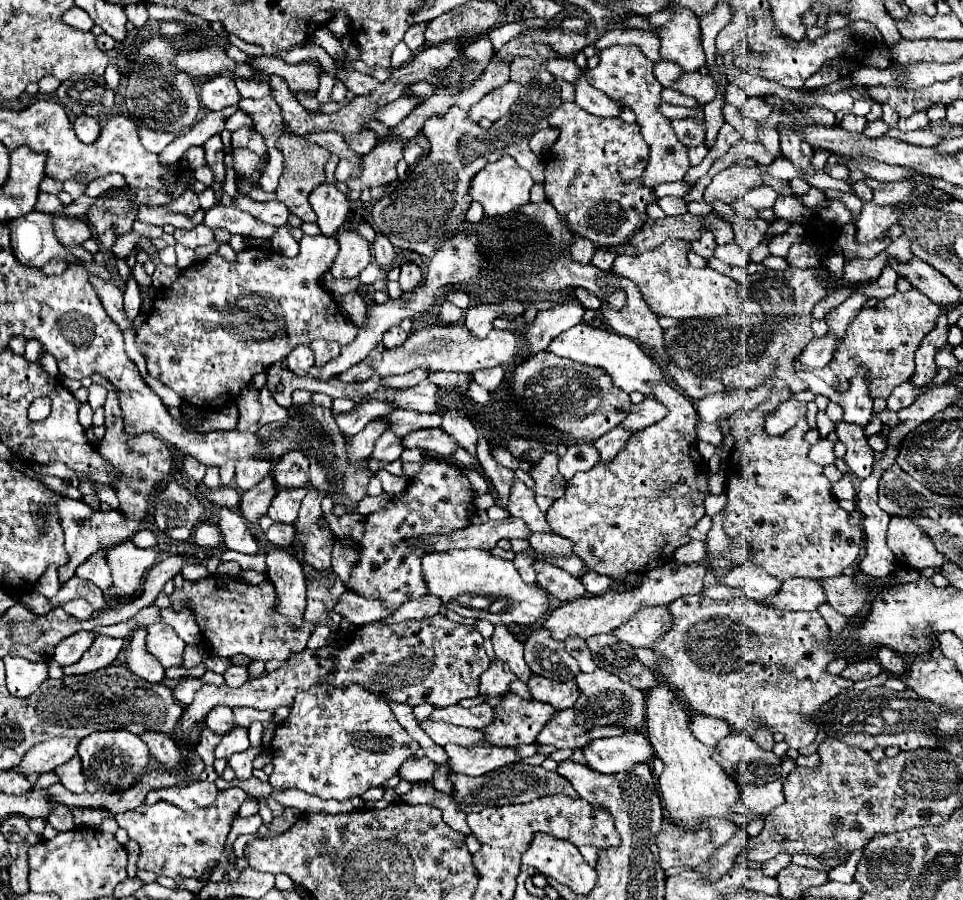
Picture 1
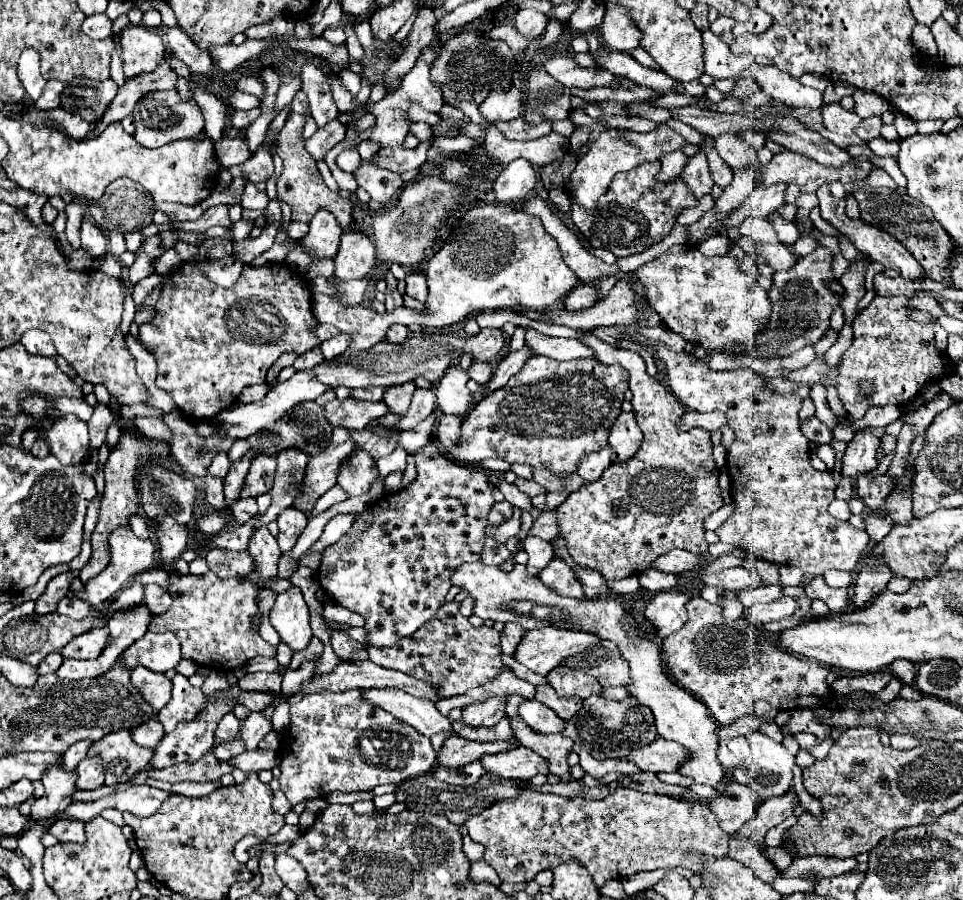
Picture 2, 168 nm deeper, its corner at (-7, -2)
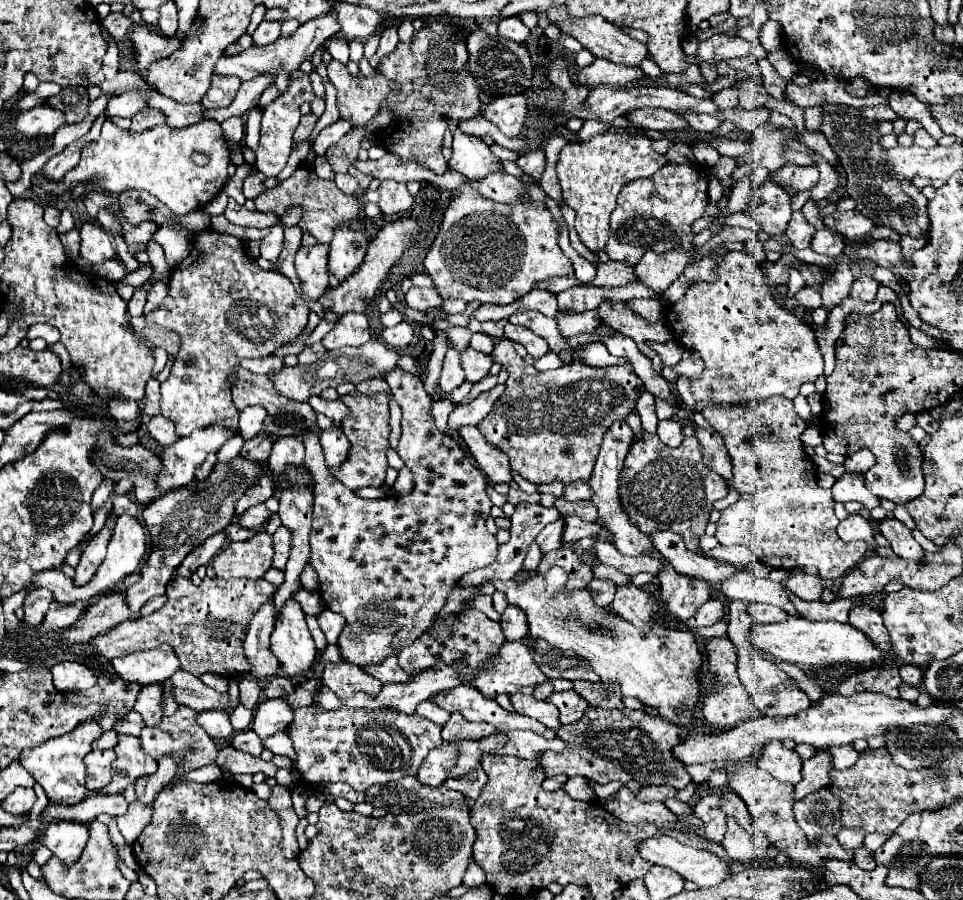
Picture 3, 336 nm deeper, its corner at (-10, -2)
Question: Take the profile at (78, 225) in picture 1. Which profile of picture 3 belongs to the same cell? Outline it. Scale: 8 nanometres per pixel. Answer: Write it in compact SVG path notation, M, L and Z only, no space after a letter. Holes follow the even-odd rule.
M84 223L80 227L80 239L80 257L84 257L90 265L114 259L116 251L112 247L110 233L106 233L100 225Z

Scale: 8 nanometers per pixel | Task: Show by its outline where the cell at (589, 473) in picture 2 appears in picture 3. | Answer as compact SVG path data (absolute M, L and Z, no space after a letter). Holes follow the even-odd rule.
M582 481L582 483L566 485L562 499L566 499L566 501L586 501L586 499L590 499L590 495L592 495L592 491L590 491L588 481Z

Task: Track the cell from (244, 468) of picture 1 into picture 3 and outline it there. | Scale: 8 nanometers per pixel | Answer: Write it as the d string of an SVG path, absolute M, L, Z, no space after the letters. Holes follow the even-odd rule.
M268 475L262 477L262 481L256 485L256 487L250 487L246 491L246 495L236 503L236 515L240 517L242 513L246 513L250 507L258 505L258 503L264 503L268 501L270 497L274 495L274 487L272 487L272 481Z

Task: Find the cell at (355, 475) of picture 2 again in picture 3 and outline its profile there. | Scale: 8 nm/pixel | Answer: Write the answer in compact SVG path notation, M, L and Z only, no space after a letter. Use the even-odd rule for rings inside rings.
M332 427L332 429L324 429L320 431L320 441L324 447L324 457L326 457L326 465L328 467L338 467L340 463L344 463L350 443L346 439L346 435L342 433L342 429Z

